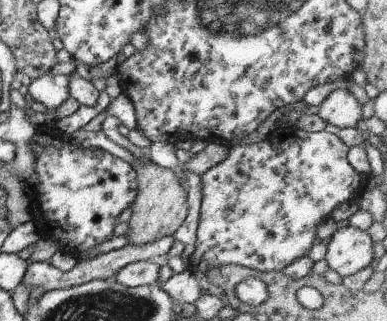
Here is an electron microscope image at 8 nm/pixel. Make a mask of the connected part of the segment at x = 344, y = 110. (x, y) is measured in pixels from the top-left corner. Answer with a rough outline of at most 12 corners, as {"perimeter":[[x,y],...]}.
{"perimeter":[[336,89],[316,115],[341,130],[363,120],[360,101]]}

